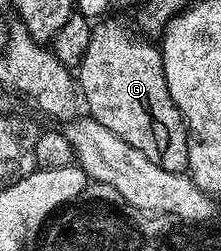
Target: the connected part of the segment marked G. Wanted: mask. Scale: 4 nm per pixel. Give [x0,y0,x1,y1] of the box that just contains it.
[79,19,189,172]

